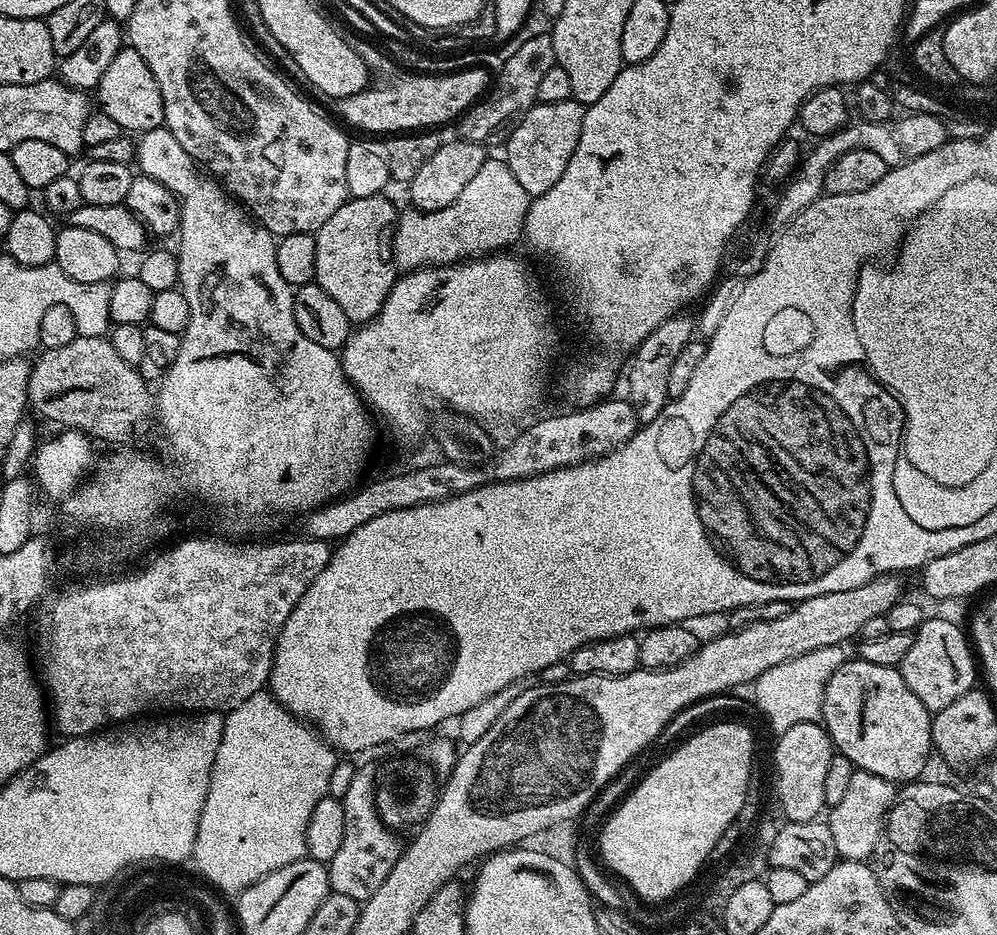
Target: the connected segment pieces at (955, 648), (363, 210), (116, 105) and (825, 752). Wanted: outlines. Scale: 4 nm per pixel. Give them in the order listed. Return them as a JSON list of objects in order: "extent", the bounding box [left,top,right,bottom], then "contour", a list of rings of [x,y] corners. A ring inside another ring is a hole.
[{"extent":[898,619,978,714],"contour":[[[925,619],[916,629],[910,650],[906,650],[906,658],[902,658],[898,667],[906,686],[914,690],[918,702],[932,714],[962,698],[978,680],[978,663],[969,637],[952,620]]]},{"extent":[315,194,398,326],"contour":[[[388,194],[371,196],[370,198],[350,198],[342,206],[338,206],[338,210],[334,210],[334,214],[330,214],[330,218],[326,218],[326,222],[322,222],[322,226],[315,232],[316,238],[316,279],[315,283],[322,286],[322,290],[326,290],[326,294],[330,294],[330,298],[334,298],[334,302],[338,302],[338,306],[342,306],[342,311],[346,313],[346,318],[350,318],[350,322],[354,326],[363,326],[376,317],[382,310],[382,306],[386,302],[386,298],[390,294],[390,290],[396,285],[398,279],[398,269],[392,259],[392,235],[396,232],[396,221],[398,219],[398,208],[392,205],[392,200]]]},{"extent":[94,47,164,134],"contour":[[[130,47],[121,48],[119,54],[110,61],[110,66],[102,74],[94,96],[100,99],[99,111],[110,114],[114,122],[118,122],[121,133],[143,134],[161,127],[164,123],[164,107],[162,106],[162,90],[158,90],[158,82],[154,82],[154,74],[150,74],[150,66],[142,62],[142,54]]]},{"extent":[775,721,834,822],"contour":[[[810,721],[791,726],[775,737],[776,792],[780,795],[780,808],[785,817],[794,822],[817,819],[825,811],[824,788],[826,769],[834,755],[832,740],[823,723]]]}]

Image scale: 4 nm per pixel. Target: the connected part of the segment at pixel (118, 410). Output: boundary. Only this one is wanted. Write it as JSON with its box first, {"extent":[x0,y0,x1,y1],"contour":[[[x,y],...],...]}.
{"extent":[28,336,154,446],"contour":[[[76,336],[74,342],[70,342],[67,346],[58,346],[58,350],[43,349],[39,353],[40,357],[35,357],[32,365],[32,373],[30,374],[30,382],[28,383],[28,402],[31,411],[37,412],[40,416],[45,416],[48,420],[53,420],[56,424],[61,424],[59,427],[64,430],[75,430],[84,433],[90,438],[95,438],[97,441],[109,440],[112,444],[120,444],[116,446],[132,446],[135,440],[144,440],[152,432],[152,424],[154,428],[154,396],[148,388],[149,381],[142,378],[139,367],[125,360],[112,349],[112,342],[108,336],[99,336],[98,338],[86,338],[85,336]]]}

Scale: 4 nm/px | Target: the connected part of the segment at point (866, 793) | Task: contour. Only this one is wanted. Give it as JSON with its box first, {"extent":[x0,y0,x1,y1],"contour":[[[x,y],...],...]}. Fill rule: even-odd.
{"extent":[826,771,897,861],"contour":[[[853,771],[850,787],[842,802],[831,805],[826,816],[828,829],[834,838],[836,855],[840,860],[867,861],[875,853],[880,837],[884,835],[884,821],[888,819],[888,811],[892,809],[897,791],[897,785],[886,778],[878,778],[878,774]]]}

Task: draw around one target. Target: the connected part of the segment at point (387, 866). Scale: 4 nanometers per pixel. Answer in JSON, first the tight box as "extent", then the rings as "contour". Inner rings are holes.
{"extent":[327,770,402,902],"contour":[[[358,770],[351,779],[343,798],[346,810],[346,831],[342,833],[342,847],[327,864],[328,887],[332,892],[346,894],[361,902],[370,898],[394,870],[402,851],[402,840],[397,833],[382,822],[376,809],[376,780],[370,773]]]}

